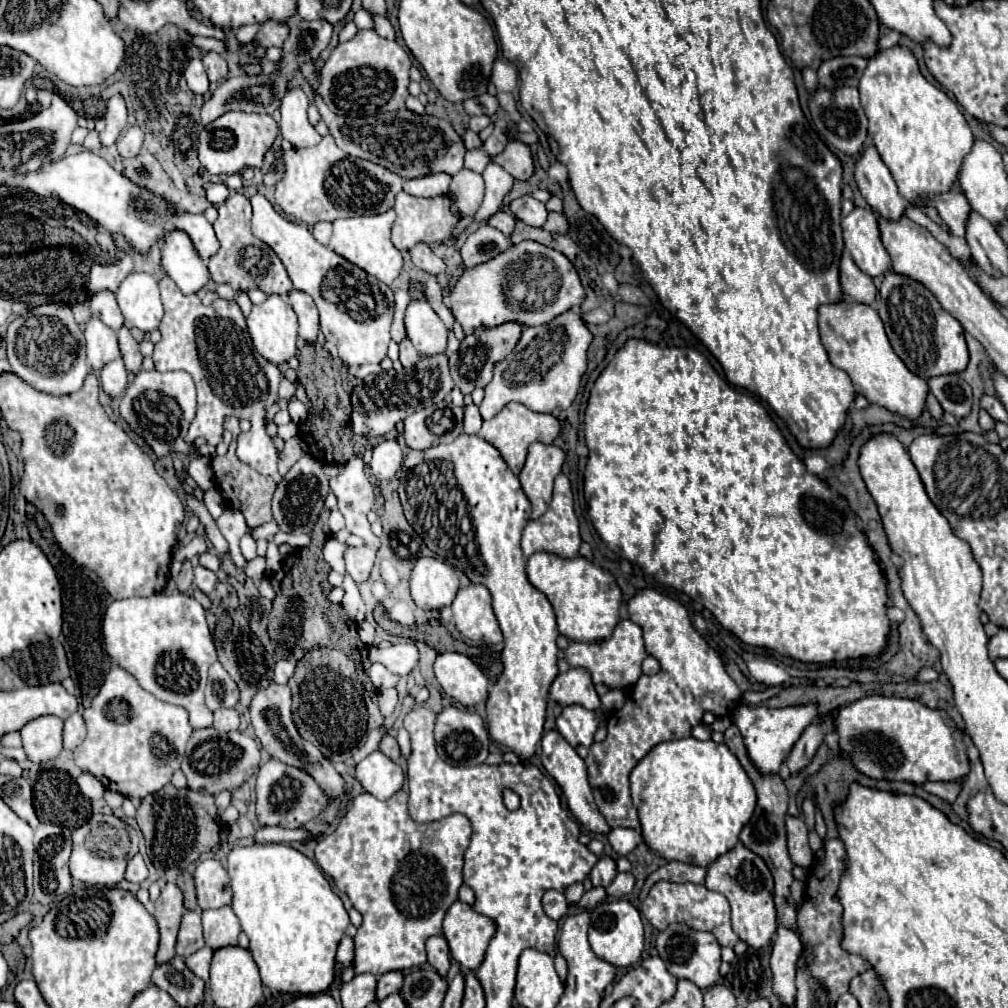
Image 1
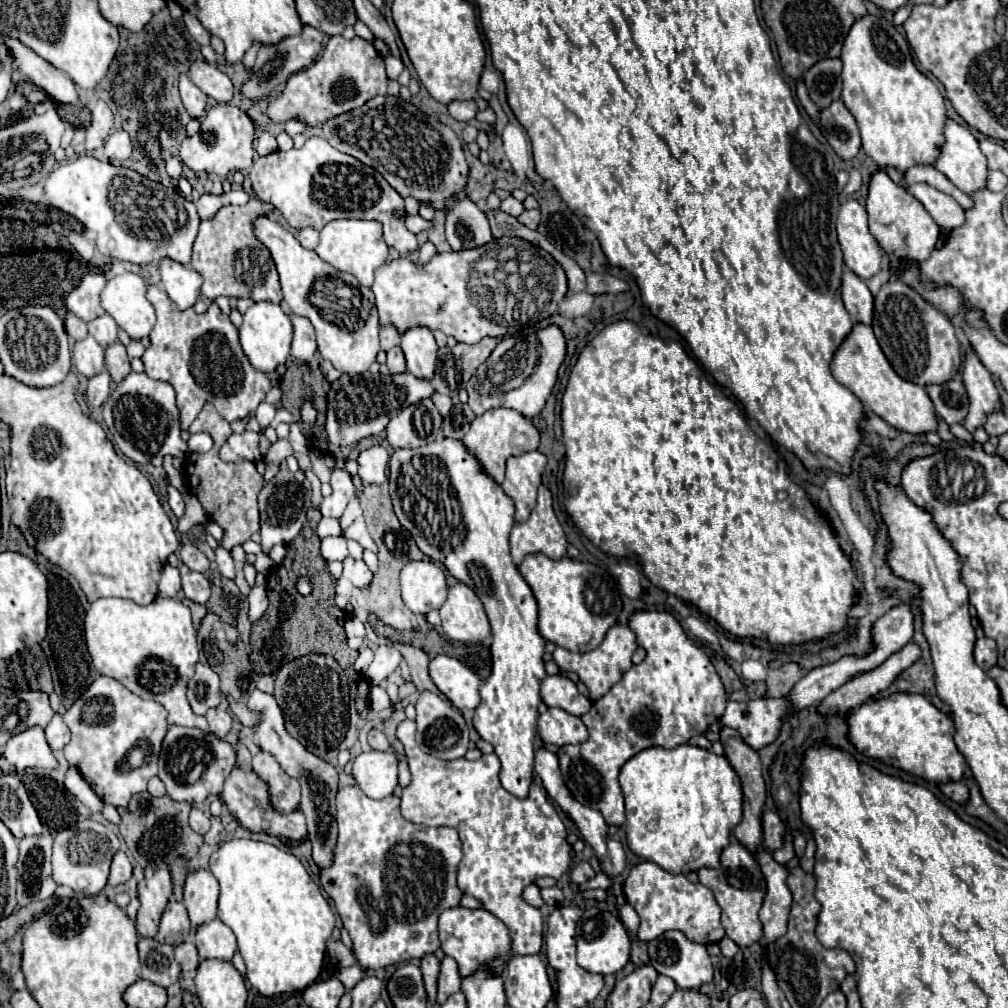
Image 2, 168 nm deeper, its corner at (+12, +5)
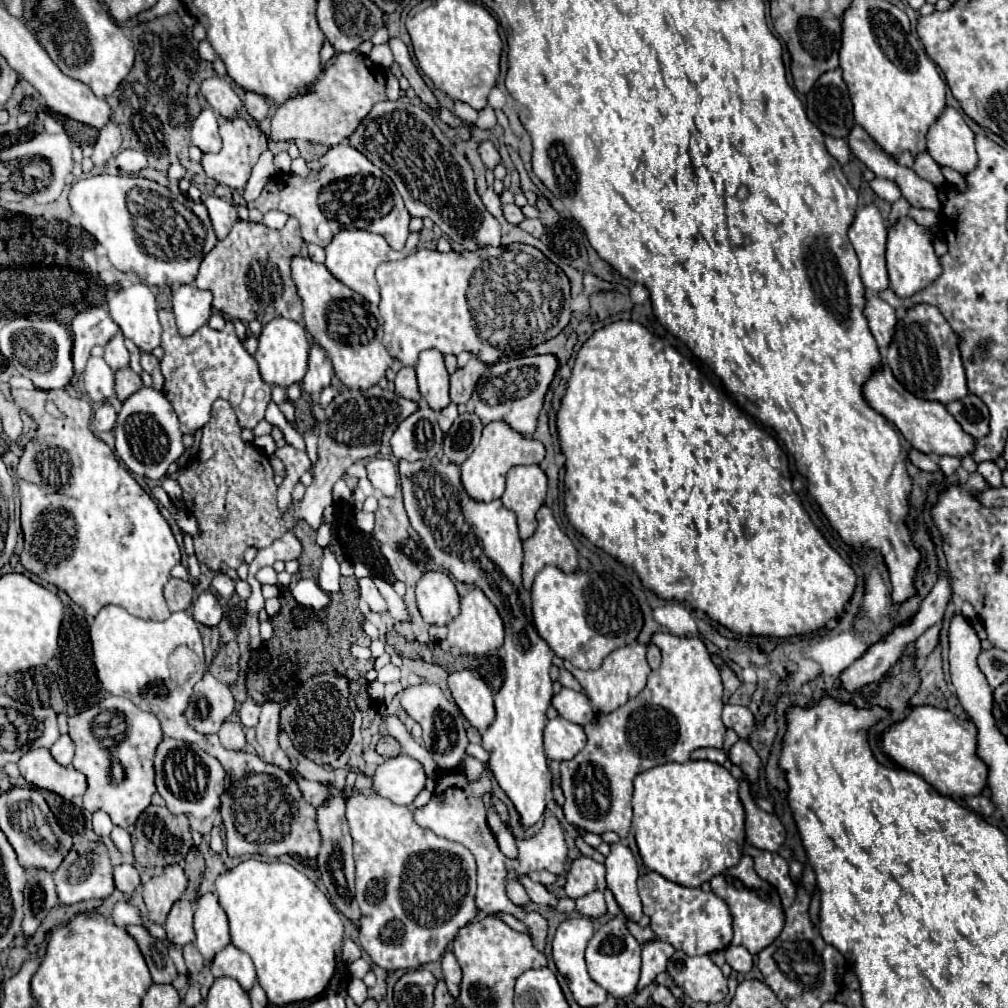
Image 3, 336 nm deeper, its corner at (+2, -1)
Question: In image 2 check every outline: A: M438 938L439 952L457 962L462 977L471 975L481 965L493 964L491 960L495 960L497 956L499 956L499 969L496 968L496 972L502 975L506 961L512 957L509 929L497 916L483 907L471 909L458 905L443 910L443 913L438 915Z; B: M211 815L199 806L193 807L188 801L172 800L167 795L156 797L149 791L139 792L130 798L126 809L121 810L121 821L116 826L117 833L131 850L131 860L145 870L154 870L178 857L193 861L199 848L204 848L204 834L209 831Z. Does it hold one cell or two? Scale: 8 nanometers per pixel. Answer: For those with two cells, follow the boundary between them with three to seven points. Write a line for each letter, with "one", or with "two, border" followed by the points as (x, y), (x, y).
A: one
B: two, border (192, 806), (187, 819), (188, 824), (194, 831), (203, 835)

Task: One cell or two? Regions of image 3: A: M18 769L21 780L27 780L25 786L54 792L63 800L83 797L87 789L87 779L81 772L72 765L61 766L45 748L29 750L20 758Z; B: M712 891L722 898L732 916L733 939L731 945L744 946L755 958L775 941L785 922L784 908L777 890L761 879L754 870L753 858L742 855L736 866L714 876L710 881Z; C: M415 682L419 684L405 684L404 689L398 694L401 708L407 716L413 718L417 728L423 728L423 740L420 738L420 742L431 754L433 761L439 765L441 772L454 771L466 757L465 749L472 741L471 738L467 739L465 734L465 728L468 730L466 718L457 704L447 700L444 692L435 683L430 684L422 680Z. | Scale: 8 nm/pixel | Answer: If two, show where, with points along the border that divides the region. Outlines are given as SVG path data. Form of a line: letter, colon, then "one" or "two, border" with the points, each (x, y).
A: one
B: one
C: one

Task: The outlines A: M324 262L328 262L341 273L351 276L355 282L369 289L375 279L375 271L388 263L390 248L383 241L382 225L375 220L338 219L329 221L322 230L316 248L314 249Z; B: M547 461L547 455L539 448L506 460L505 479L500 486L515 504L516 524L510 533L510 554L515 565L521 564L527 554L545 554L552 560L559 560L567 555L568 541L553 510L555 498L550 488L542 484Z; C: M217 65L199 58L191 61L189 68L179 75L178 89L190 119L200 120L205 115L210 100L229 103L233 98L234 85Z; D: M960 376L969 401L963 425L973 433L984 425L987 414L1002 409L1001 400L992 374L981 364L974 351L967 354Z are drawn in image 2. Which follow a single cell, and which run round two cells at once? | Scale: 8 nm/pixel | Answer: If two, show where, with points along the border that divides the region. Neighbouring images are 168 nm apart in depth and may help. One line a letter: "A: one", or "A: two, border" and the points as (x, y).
A: one
B: two, border (541, 483), (537, 489), (535, 505), (528, 517), (516, 523)
C: two, border (187, 70), (190, 79), (209, 100)
D: one

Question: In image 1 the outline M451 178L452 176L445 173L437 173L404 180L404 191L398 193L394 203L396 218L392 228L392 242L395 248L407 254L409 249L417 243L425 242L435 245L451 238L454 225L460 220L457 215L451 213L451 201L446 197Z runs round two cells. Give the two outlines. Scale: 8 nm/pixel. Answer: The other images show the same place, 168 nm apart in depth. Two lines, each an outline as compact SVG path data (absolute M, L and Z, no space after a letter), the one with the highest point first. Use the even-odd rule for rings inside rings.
M445 173L426 175L425 177L404 180L403 190L413 197L433 199L440 195L446 195L452 176Z
M405 190L402 193L398 193L394 203L396 218L392 228L392 242L395 248L407 254L409 249L417 243L425 242L435 245L449 240L454 225L460 220L457 215L451 213L450 205L451 201L446 195L440 195L433 199L424 199L408 195Z

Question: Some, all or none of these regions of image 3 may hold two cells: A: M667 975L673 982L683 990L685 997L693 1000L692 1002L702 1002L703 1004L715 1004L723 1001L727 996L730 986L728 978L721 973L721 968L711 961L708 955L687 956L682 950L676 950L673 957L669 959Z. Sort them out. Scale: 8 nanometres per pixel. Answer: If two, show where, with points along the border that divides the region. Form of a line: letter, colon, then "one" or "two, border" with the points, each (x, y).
A: one

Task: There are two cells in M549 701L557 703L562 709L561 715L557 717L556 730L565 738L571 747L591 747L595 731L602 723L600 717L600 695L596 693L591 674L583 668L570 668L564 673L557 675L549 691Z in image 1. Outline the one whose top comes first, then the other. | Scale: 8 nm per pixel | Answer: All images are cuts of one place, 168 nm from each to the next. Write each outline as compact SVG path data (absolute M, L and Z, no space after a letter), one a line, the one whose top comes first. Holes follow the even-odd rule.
M570 668L557 675L549 691L549 701L563 708L580 705L590 711L599 711L600 695L596 693L591 674L583 668Z
M569 705L557 717L556 730L571 747L591 747L595 731L602 723L599 711L590 711L580 705Z

